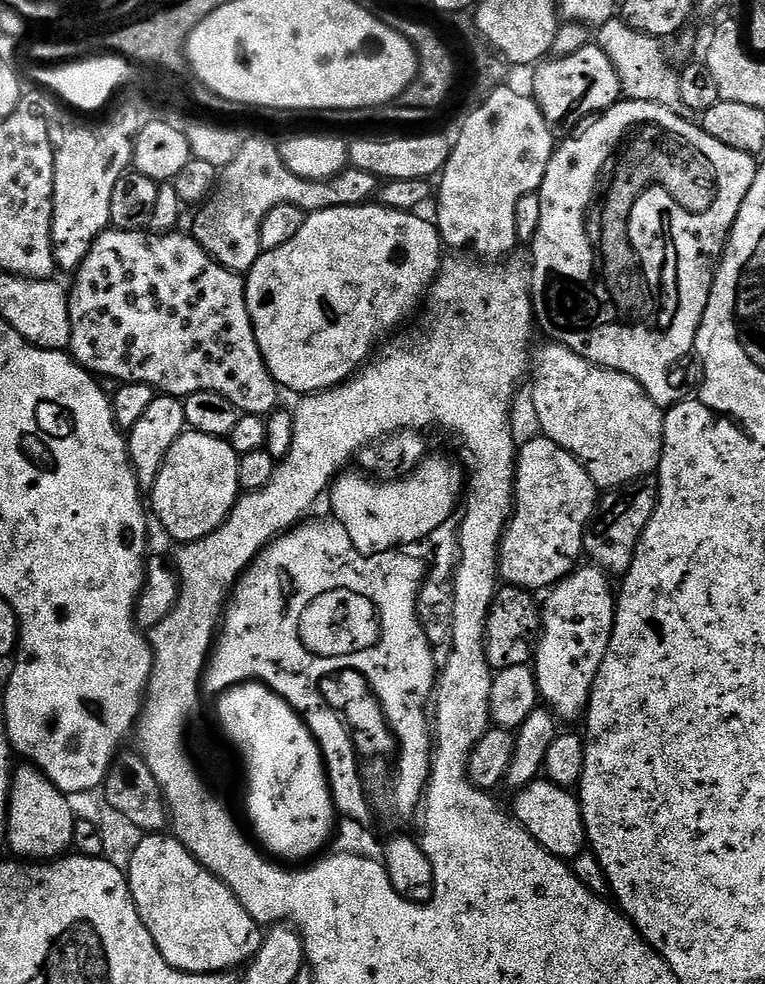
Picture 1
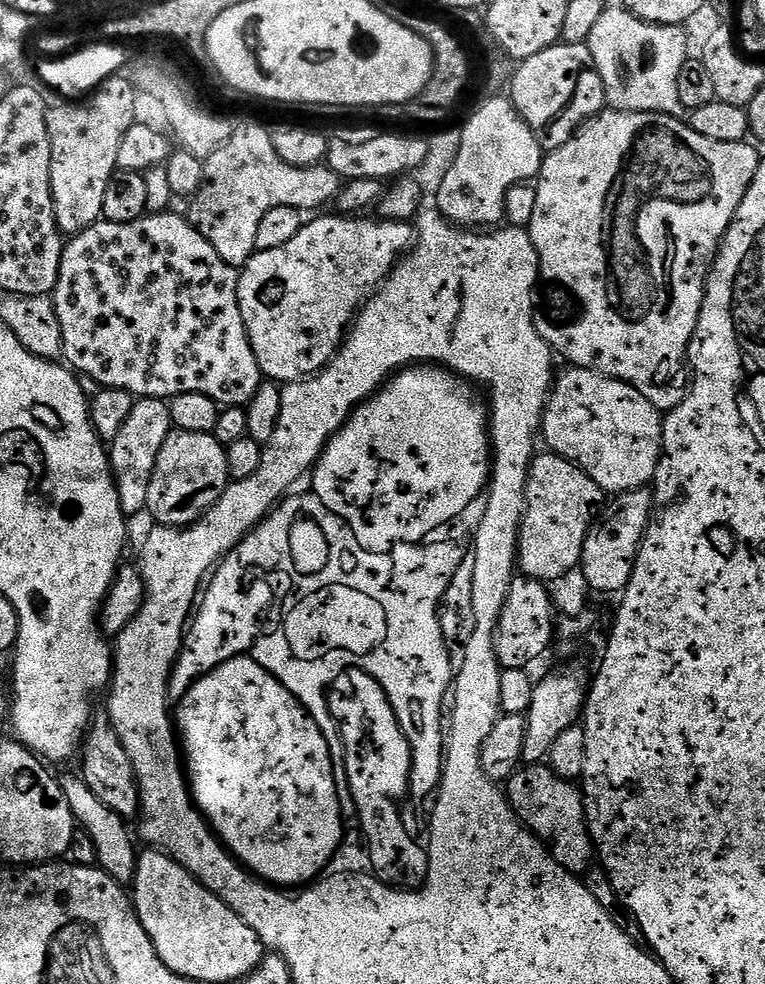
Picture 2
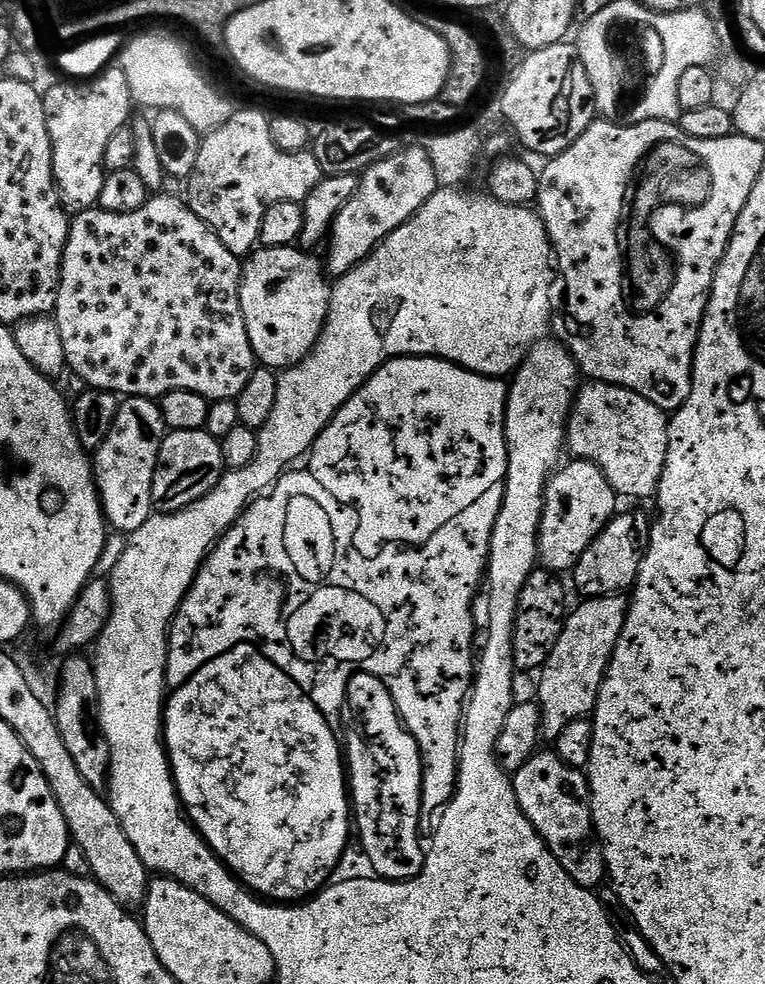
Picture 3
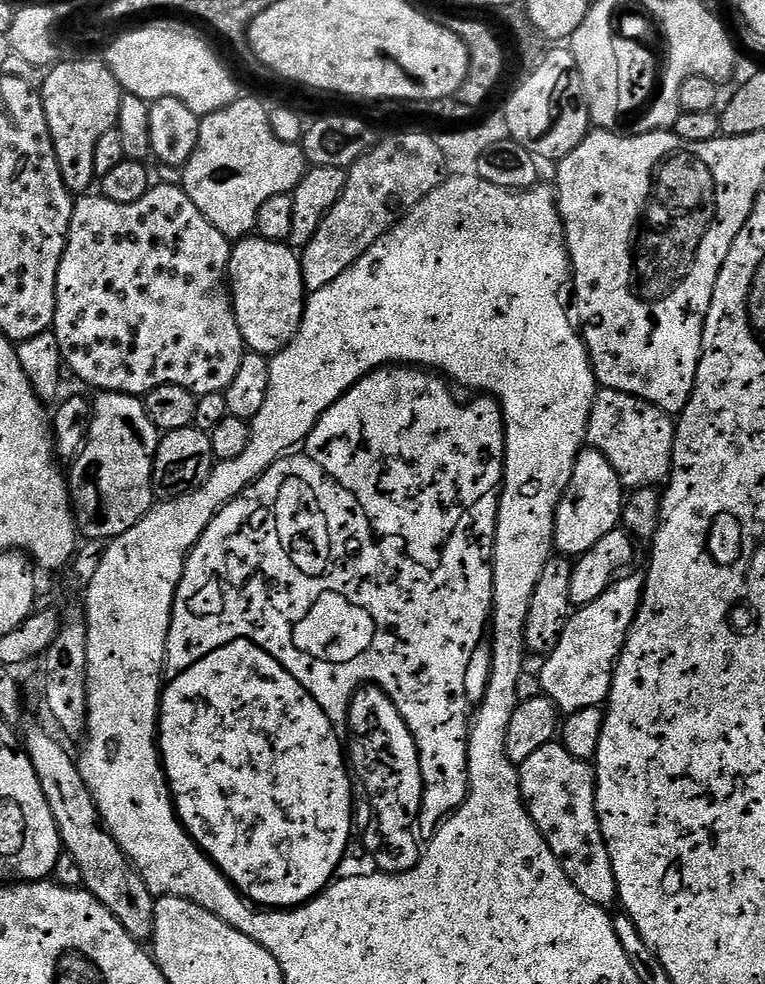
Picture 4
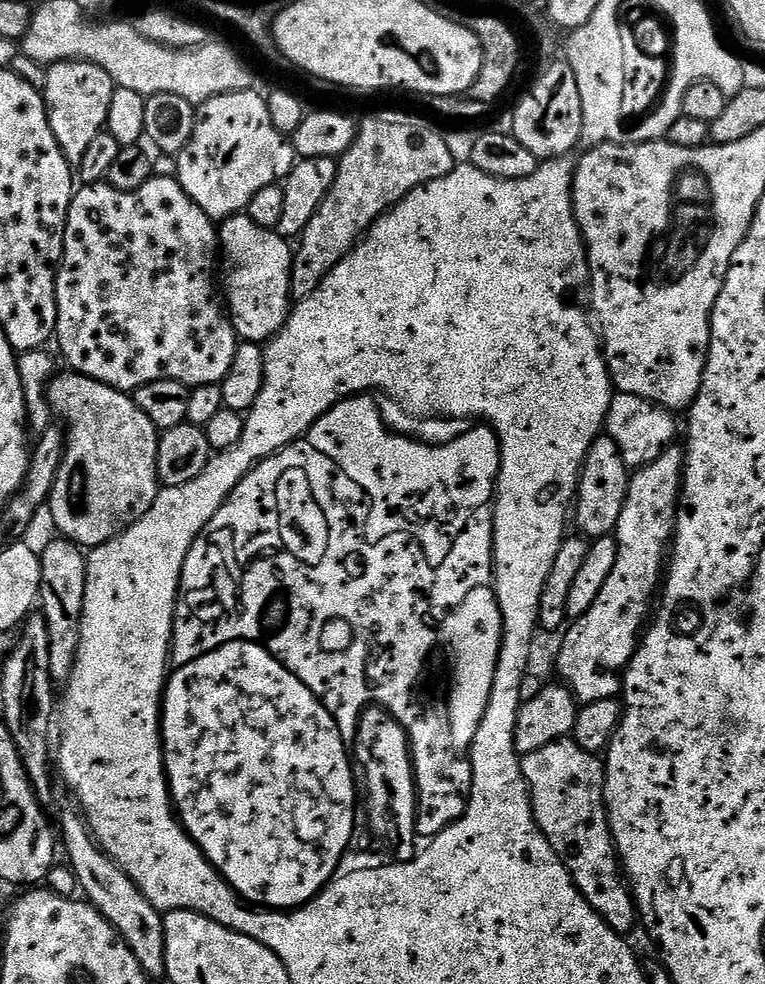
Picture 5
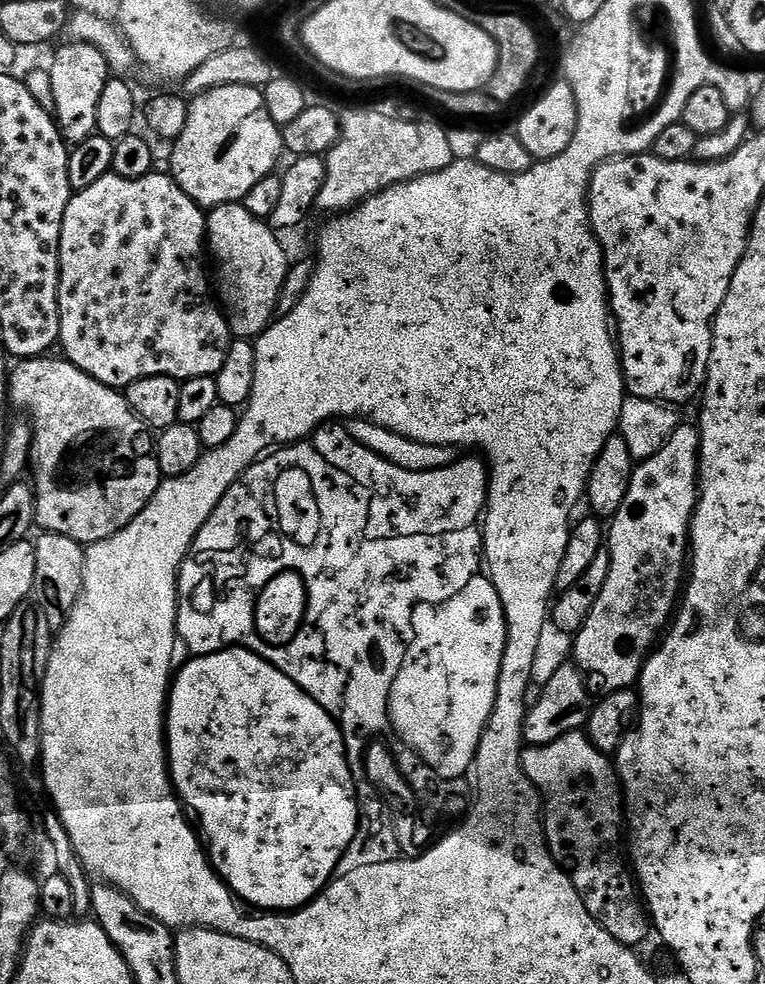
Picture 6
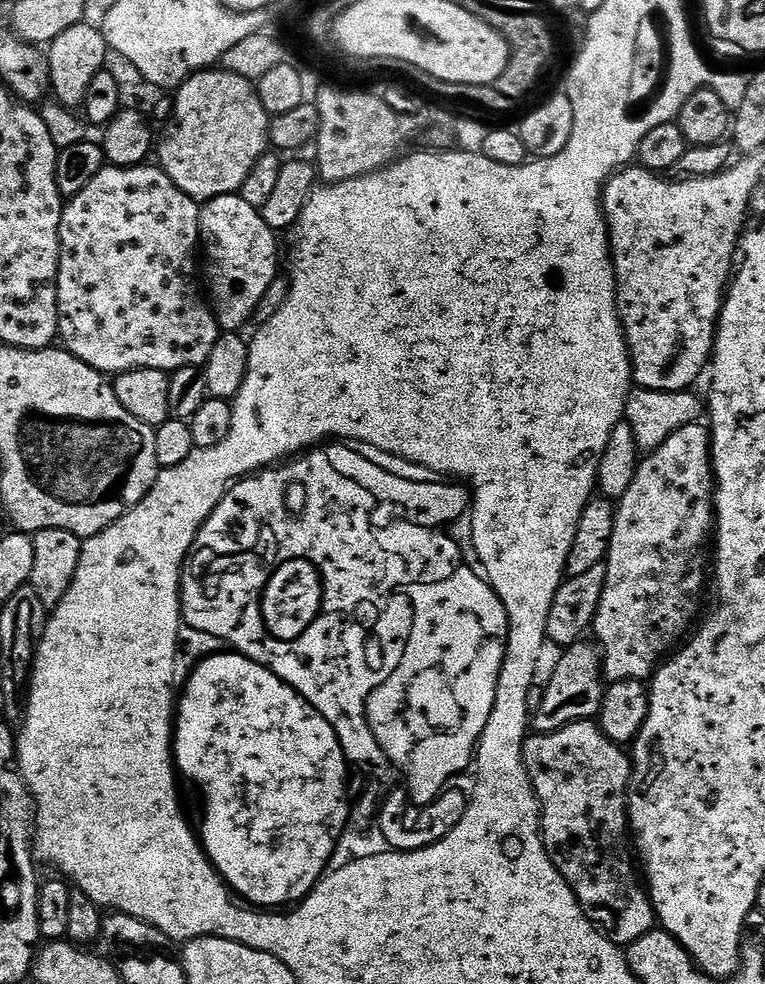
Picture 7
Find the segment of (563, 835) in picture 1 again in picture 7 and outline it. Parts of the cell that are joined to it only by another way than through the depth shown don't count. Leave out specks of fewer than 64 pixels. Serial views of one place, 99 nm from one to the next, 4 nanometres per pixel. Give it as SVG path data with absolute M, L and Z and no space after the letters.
M580 720L554 732L529 735L524 742L523 758L540 803L544 848L556 869L564 874L566 883L572 887L586 918L617 946L632 944L653 931L657 923L656 911L645 906L645 897L642 892L640 897L636 889L636 876L632 873L632 862L626 848L627 791L632 773L629 753L621 745L613 743L595 721Z

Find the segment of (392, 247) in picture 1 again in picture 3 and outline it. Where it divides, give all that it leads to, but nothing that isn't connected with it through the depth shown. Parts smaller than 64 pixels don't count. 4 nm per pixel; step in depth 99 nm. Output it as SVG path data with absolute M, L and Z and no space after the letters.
M296 246L261 247L247 257L240 277L240 301L246 334L257 361L273 370L301 364L320 340L331 297L325 265L311 251Z

